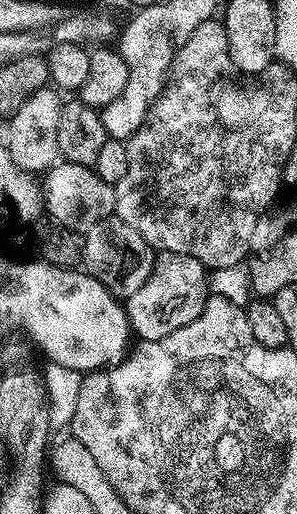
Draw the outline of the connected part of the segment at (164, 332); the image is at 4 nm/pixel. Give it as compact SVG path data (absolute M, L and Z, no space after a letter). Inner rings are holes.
M159 251L146 284L142 284L138 292L126 299L128 324L135 337L146 342L162 340L162 336L170 336L170 332L178 332L178 328L186 328L186 324L198 320L210 297L208 276L209 271L198 260L194 260L194 256Z

